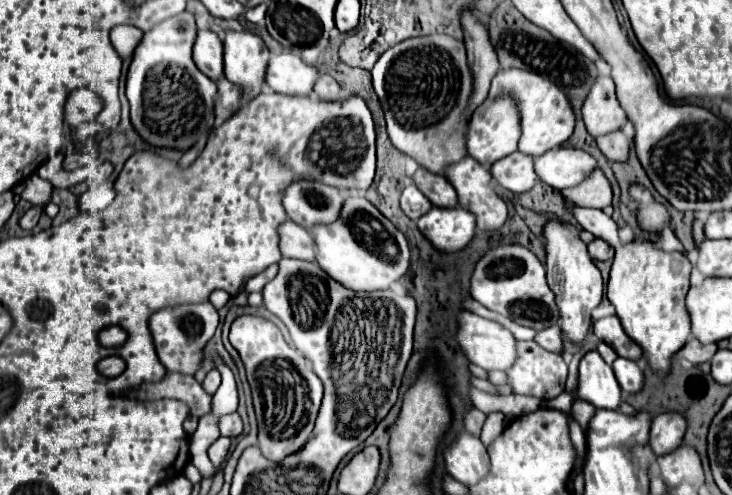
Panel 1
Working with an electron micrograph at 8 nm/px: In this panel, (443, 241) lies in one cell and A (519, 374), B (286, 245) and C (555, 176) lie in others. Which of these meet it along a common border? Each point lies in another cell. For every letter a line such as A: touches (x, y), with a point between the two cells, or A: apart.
A: apart
B: apart
C: apart

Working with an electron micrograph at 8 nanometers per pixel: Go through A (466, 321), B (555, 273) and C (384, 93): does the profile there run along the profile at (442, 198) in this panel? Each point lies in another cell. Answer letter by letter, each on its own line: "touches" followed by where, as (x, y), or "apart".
A: apart
B: apart
C: touches (428, 169)

